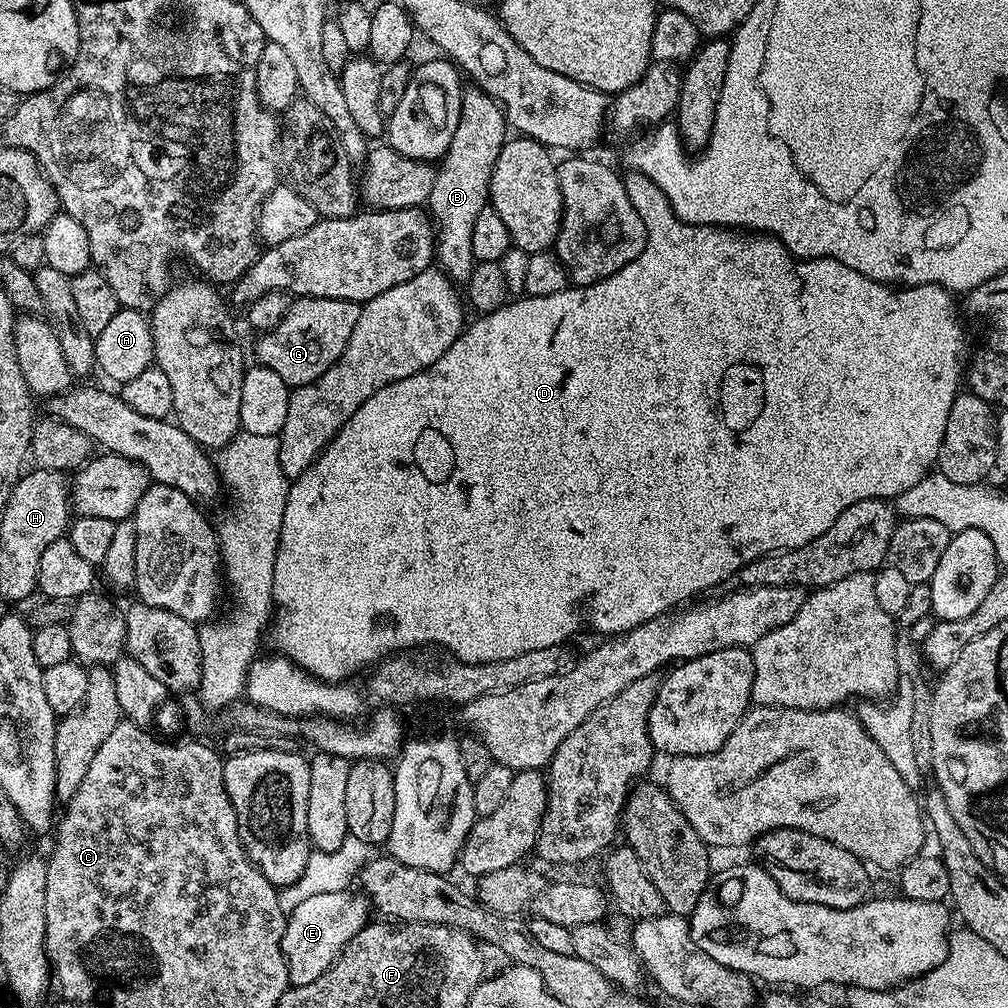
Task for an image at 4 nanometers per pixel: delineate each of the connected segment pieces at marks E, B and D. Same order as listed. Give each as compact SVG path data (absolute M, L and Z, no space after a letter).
M351 891L327 892L314 900L298 902L284 921L280 949L288 967L288 983L306 986L314 982L340 956L340 952L369 923L370 904L363 895L351 896Z
M477 86L469 87L462 98L458 130L454 130L454 138L450 138L450 146L436 168L434 190L430 190L426 205L436 233L435 263L453 282L467 282L472 273L474 222L489 203L488 187L494 162L498 162L498 154L502 154L502 146L509 136L510 125L497 100Z
M629 171L629 172L628 172L628 173L627 173L627 175L625 175L625 176L624 176L624 177L623 177L623 181L624 181L624 185L625 185L625 186L626 186L626 194L630 194L630 202L634 202L634 210L638 210L638 218L642 218L642 222L643 222L643 223L644 223L644 225L645 225L645 226L646 226L646 230L647 230L647 231L648 231L648 237L647 237L647 238L646 238L646 246L645 246L645 247L644 247L644 249L643 249L643 250L642 250L642 254L638 254L638 258L634 258L634 262L630 262L630 263L629 263L629 264L627 264L627 265L626 265L626 266L622 266L622 270L618 270L618 271L617 271L617 272L615 272L615 273L614 273L614 274L610 274L610 275L609 275L609 276L608 276L608 277L606 277L606 278L605 278L605 280L599 280L599 281L598 281L598 282L594 282L594 283L593 283L593 284L585 284L585 285L583 285L583 286L569 286L569 287L568 287L568 288L567 288L567 289L566 289L566 290L562 290L562 294L550 294L550 295L549 295L549 296L547 296L547 297L546 297L546 298L538 298L538 297L537 297L537 296L524 296L524 297L523 297L523 298L516 298L516 299L513 299L513 300L512 300L512 301L511 301L511 302L509 302L509 303L506 303L506 304L504 304L504 305L503 305L503 306L502 306L502 307L501 307L501 308L499 308L499 309L498 309L498 310L494 310L494 311L493 311L493 312L486 312L486 313L483 313L483 315L481 315L481 316L480 316L480 317L479 317L479 318L476 318L476 319L480 319L480 320L476 320L476 321L474 321L474 322L473 322L473 324L472 324L472 321L471 321L471 323L469 323L469 324L468 324L468 325L467 325L467 327L465 327L465 329L464 329L464 331L463 331L463 332L461 332L461 334L460 334L460 336L459 336L459 337L458 337L458 339L457 339L457 340L456 340L456 341L455 341L455 342L454 342L454 346L450 346L450 350L446 350L446 354L442 354L442 358L438 358L438 362L434 362L434 366L430 366L430 367L429 367L429 368L427 368L427 369L426 369L426 370L422 370L422 371L421 371L421 372L419 372L419 373L418 373L418 374L410 374L410 378L402 378L402 379L401 379L401 380L399 380L399 381L398 381L398 382L390 382L390 383L389 383L389 384L387 384L387 385L386 385L386 386L382 386L382 387L381 387L381 388L380 388L380 389L379 389L379 390L377 390L377 392L375 392L375 393L374 393L374 394L370 394L370 398L366 398L366 402L362 402L362 406L358 406L358 410L354 410L354 414L353 414L353 415L352 415L352 417L350 417L350 418L349 418L349 419L348 419L348 421L346 421L346 423L345 423L345 424L343 424L343 425L342 425L342 427L340 427L340 429L339 429L339 430L338 430L338 434L337 434L337 435L336 435L336 436L335 436L335 437L334 437L334 438L333 438L333 439L332 439L332 441L331 441L331 442L330 442L330 443L329 443L329 444L328 444L328 445L327 445L327 446L326 446L326 447L324 447L324 448L323 448L323 450L321 450L321 451L320 451L320 454L319 454L319 456L317 456L317 457L316 457L316 463L314 463L314 464L312 464L312 465L311 465L311 466L310 466L310 467L309 467L309 468L308 468L308 469L307 469L307 470L306 470L306 471L305 471L305 472L304 472L304 473L302 473L302 474L301 474L301 475L300 475L300 476L298 476L298 477L295 477L295 479L293 479L293 480L292 480L292 481L291 481L291 483L289 483L289 485L288 485L288 501L287 501L287 502L286 502L286 508L285 508L285 513L284 513L284 514L282 514L282 524L281 524L281 532L280 532L280 540L279 540L279 544L278 544L278 546L277 546L277 554L276 554L276 557L275 557L275 558L274 558L274 580L273 580L273 600L272 600L272 603L273 603L273 605L274 605L274 615L273 615L273 616L272 616L272 617L271 617L271 621L270 621L270 634L271 634L271 632L272 632L272 644L273 644L273 646L274 646L274 647L276 647L276 648L274 648L274 649L275 649L275 651L276 651L276 652L277 652L277 653L279 653L279 655L282 655L282 656L284 656L284 657L285 657L285 658L286 658L286 659L290 659L290 660L292 660L292 661L293 661L293 663L295 663L295 664L296 664L296 665L297 665L297 666L298 666L298 667L300 667L300 668L304 668L304 669L305 669L305 671L307 671L307 672L308 672L308 673L309 673L309 674L310 674L310 675L312 675L312 676L316 676L316 677L317 677L317 679L319 679L319 680L325 680L325 681L335 681L335 682L344 682L344 681L347 681L347 680L348 680L348 679L349 679L349 678L350 678L350 677L347 677L347 676L352 676L352 675L354 675L354 674L355 674L355 672L360 672L360 671L362 671L362 672L361 672L361 673L363 673L363 672L364 672L364 671L365 671L365 669L367 669L367 668L368 668L368 667L369 667L369 666L371 666L371 665L373 665L373 664L375 664L375 663L376 663L376 661L377 661L377 660L382 660L382 659L385 659L385 658L387 658L387 657L389 657L389 656L391 656L391 655L393 655L393 654L395 654L395 653L398 653L398 652L403 652L403 651L404 651L404 649L406 649L406 648L418 648L418 647L421 647L421 646L437 646L437 645L436 645L436 644L444 644L444 648L443 648L443 651L444 651L444 652L445 652L445 653L448 653L448 654L451 654L451 655L453 655L453 656L456 656L456 657L457 657L457 658L459 658L459 659L460 659L460 660L463 660L463 661L464 661L464 663L466 663L466 664L481 664L481 663L482 663L482 662L498 662L498 661L499 661L499 660L505 660L505 659L506 659L506 658L518 658L518 654L526 654L526 653L527 653L527 652L529 652L529 651L530 651L530 650L542 650L542 646L554 646L554 645L555 645L555 644L562 644L562 643L565 643L565 642L568 642L568 641L571 641L571 639L570 639L570 638L571 638L571 636L572 636L572 635L574 635L574 634L575 634L575 632L576 632L576 631L578 631L578 630L579 630L579 628L580 628L580 627L582 627L582 626L583 626L583 624L585 624L585 626L586 626L586 627L588 627L588 628L593 628L593 630L594 630L594 631L596 631L596 632L608 632L608 633L604 633L604 634L619 634L619 633L622 633L622 632L629 632L629 630L630 630L630 629L632 629L632 628L637 628L637 626L639 626L639 624L644 624L644 623L645 623L645 622L647 622L647 621L648 621L648 620L653 620L653 618L655 618L655 616L663 616L663 615L665 615L665 614L667 614L667 613L669 613L669 612L671 612L671 611L673 611L673 610L676 610L676 609L679 609L679 608L680 608L680 607L681 607L681 605L683 605L683 604L684 604L684 603L685 603L685 602L688 602L688 601L691 601L691 600L692 600L692 599L693 599L693 598L696 598L696 597L692 597L692 598L691 598L691 596L696 596L696 595L698 595L698 594L699 594L699 592L704 592L704 591L706 591L706 590L707 590L707 588L712 588L712 587L714 587L714 586L715 586L715 584L720 584L720 583L722 583L722 582L723 582L723 580L728 580L728 579L730 579L730 578L731 578L731 576L732 576L732 579L733 579L733 577L735 577L735 576L736 576L736 575L737 575L737 574L739 574L739 572L741 572L741 571L742 571L742 569L744 569L744 568L745 568L745 566L747 566L747 565L748 565L748 563L749 563L749 562L750 562L750 561L751 561L751 560L757 560L757 559L758 559L758 558L762 558L762 557L763 557L763 556L768 556L768 555L770 555L770 553L771 553L771 552L783 552L783 551L784 551L784 549L785 549L785 548L797 548L797 547L798 547L798 546L806 546L806 542L814 542L814 538L818 538L818 534L826 534L826 530L830 530L830 526L834 526L834 522L835 522L835 521L836 521L836 519L837 519L837 518L838 518L838 514L842 514L842 510L846 510L846 509L847 509L847 508L849 508L849 507L850 507L850 506L854 506L854 502L862 502L862 501L863 501L863 500L887 500L887 501L891 501L891 500L892 500L892 499L893 499L893 498L895 498L895 497L896 497L896 496L897 496L897 495L898 495L898 494L902 494L902 493L903 493L903 492L905 492L905 491L906 491L906 490L910 490L910 486L915 486L915 485L916 485L916 484L917 484L917 483L918 483L918 482L922 482L922 478L923 478L923 477L924 477L924 476L926 476L926 475L928 475L928 473L929 473L929 472L931 472L931 471L933 471L933 468L934 468L934 465L935 465L935 462L936 462L936 459L937 459L937 458L938 458L938 450L939 450L939 449L940 449L940 447L941 447L941 446L942 446L942 434L946 434L946 418L947 418L947 417L948 417L948 415L949 415L949 414L950 414L950 406L954 406L954 398L955 398L955 397L956 397L956 396L957 396L957 394L958 394L958 393L959 393L959 392L960 392L960 391L961 391L961 388L962 388L962 377L963 377L963 376L964 376L964 375L965 375L965 372L966 372L966 359L965 359L965 360L964 360L964 328L963 328L963 326L962 326L962 325L960 325L960 320L959 320L959 318L958 318L958 317L956 317L956 304L955 304L955 302L954 302L954 301L952 301L952 300L955 300L955 299L954 299L954 296L953 296L953 293L951 293L951 292L949 292L949 291L948 291L948 289L946 289L946 288L940 288L940 287L939 287L939 286L937 286L937 284L914 284L914 285L911 285L911 286L904 286L904 287L901 287L901 288L900 288L900 289L899 289L899 290L893 290L893 289L892 289L892 288L891 288L891 287L889 287L889 285L887 285L887 284L880 284L880 283L879 283L879 282L878 282L878 281L876 281L876 280L871 280L871 279L870 279L870 278L866 278L866 277L865 277L865 276L863 276L863 275L862 275L862 274L858 274L858 270L850 270L850 266L846 266L846 265L845 265L845 264L843 264L843 263L842 263L842 262L838 262L838 261L837 261L837 260L835 260L835 259L834 259L834 258L826 258L826 257L825 257L825 256L819 256L819 257L818 257L818 258L814 258L814 259L813 259L813 260L809 260L809 259L807 259L807 258L800 258L800 259L797 259L797 257L795 257L795 256L793 256L793 255L792 255L792 253L791 253L791 252L789 252L789 251L788 251L788 248L787 248L787 247L786 247L786 246L785 246L785 245L784 245L784 244L783 244L783 242L781 242L781 241L780 241L780 240L778 240L778 239L776 239L776 237L774 237L774 236L769 236L769 235L767 235L767 234L749 234L749 233L748 233L748 232L747 232L747 231L744 231L744 230L733 230L733 229L730 229L730 228L716 228L716 227L715 227L715 226L713 226L713 225L712 225L712 224L688 224L688 223L686 223L686 221L685 221L685 220L679 220L679 219L678 219L678 218L677 218L677 216L676 216L676 215L675 215L675 214L674 214L674 210L673 210L673 209L672 209L672 207L671 207L671 206L670 206L670 202L669 202L669 201L668 201L668 199L667 199L667 198L666 198L666 194L662 194L662 190L658 190L658 186L657 186L657 185L656 185L656 183L655 183L655 182L653 182L653 180L651 180L651 179L650 179L650 178L646 178L646 177L645 177L645 176L644 176L644 175L643 175L643 174L641 174L641 173L640 173L640 172L634 172L634 171Z

